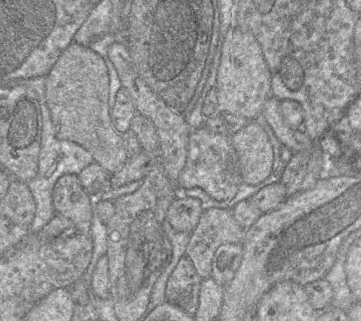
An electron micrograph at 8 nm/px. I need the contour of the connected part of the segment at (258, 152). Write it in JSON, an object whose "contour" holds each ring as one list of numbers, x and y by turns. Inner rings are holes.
{"contour":[[255,120,229,135,236,151,242,182,256,185,271,173,273,150,265,129]]}

